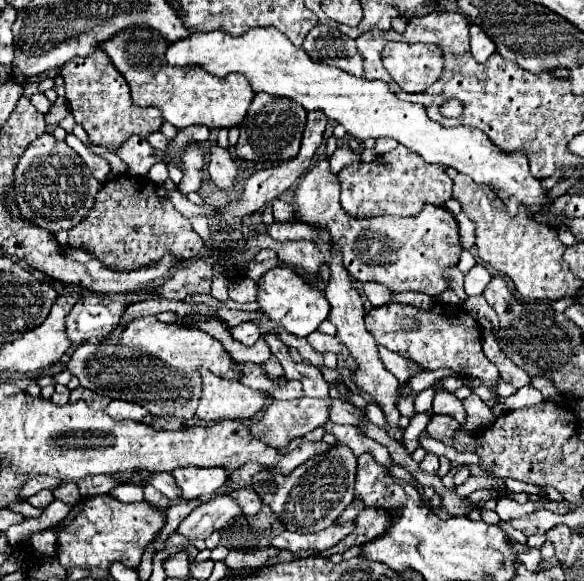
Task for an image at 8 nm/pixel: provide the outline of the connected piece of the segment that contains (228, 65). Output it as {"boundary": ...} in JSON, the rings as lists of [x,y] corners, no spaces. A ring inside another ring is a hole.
{"boundary":[[[256,28],[256,30],[248,30],[244,36],[230,36],[222,30],[218,30],[218,32],[196,32],[196,34],[190,34],[184,40],[178,40],[178,42],[170,44],[168,50],[166,50],[166,60],[172,66],[202,66],[204,70],[208,70],[210,74],[220,76],[220,78],[224,78],[230,72],[240,72],[240,74],[246,76],[246,80],[250,82],[254,92],[266,92],[266,94],[274,94],[274,96],[292,98],[294,102],[302,104],[308,112],[310,110],[322,110],[330,120],[342,124],[346,128],[346,132],[356,140],[382,138],[382,136],[394,138],[396,142],[404,144],[406,148],[418,152],[430,164],[450,166],[460,174],[468,174],[474,182],[492,186],[498,192],[498,196],[506,202],[512,216],[518,214],[520,204],[528,210],[528,216],[532,220],[536,220],[538,214],[550,214],[548,206],[552,204],[552,200],[548,198],[548,192],[542,188],[542,182],[530,174],[528,160],[526,160],[526,154],[522,150],[504,152],[504,150],[496,148],[496,144],[492,140],[488,140],[488,136],[484,136],[482,130],[476,130],[472,126],[446,128],[446,126],[430,120],[424,106],[398,100],[396,94],[392,94],[392,88],[382,80],[372,80],[370,82],[366,78],[356,78],[356,76],[352,76],[352,74],[348,74],[348,72],[344,72],[336,66],[324,66],[320,62],[312,62],[308,58],[308,54],[304,54],[302,48],[296,48],[284,34],[280,34],[280,30]]]}

